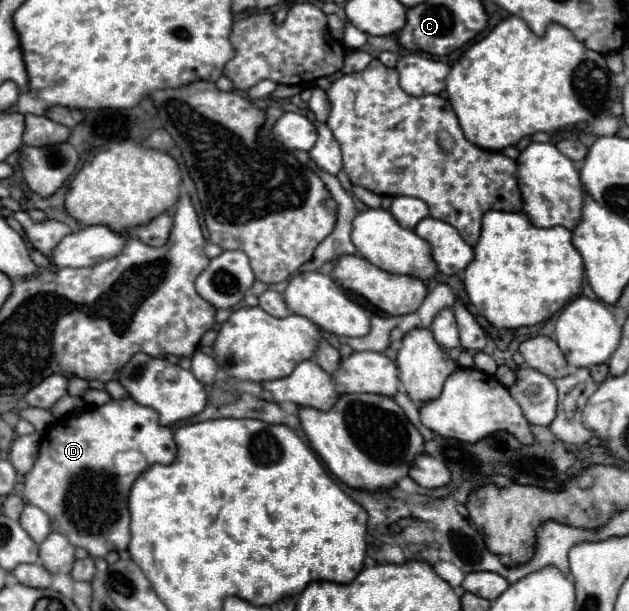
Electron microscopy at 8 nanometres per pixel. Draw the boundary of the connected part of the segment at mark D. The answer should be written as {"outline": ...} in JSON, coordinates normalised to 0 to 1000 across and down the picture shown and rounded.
{"outline":[[[199,651],[199,655],[176,655],[173,661],[164,661],[164,664],[148,664],[148,668],[138,668],[135,674],[122,678],[122,681],[113,681],[113,684],[100,684],[94,687],[72,714],[68,714],[68,723],[65,723],[65,736],[62,736],[62,750],[52,763],[52,769],[40,779],[40,815],[46,825],[65,831],[78,848],[81,848],[81,861],[87,871],[107,877],[113,884],[116,894],[126,894],[126,897],[135,897],[148,913],[167,913],[176,900],[202,900],[202,890],[205,890],[205,838],[202,838],[202,805],[208,805],[208,792],[221,782],[221,776],[227,774],[227,769],[240,759],[272,759],[278,753],[278,720],[275,720],[275,704],[272,700],[262,700],[253,694],[253,678],[243,671],[243,668],[234,668],[234,664],[224,664],[218,661],[215,655],[208,651]]]}

